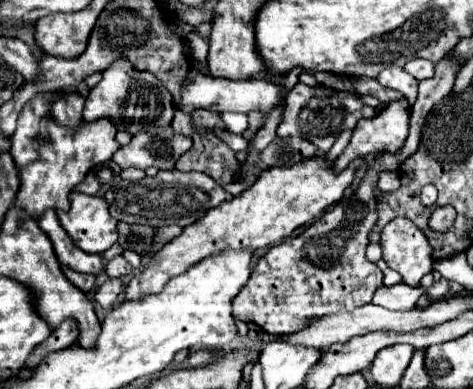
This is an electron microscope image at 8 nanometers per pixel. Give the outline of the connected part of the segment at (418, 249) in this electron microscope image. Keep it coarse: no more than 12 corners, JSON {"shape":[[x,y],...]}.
{"shape":[[409,218],[381,230],[387,266],[409,286],[433,270],[431,246]]}

